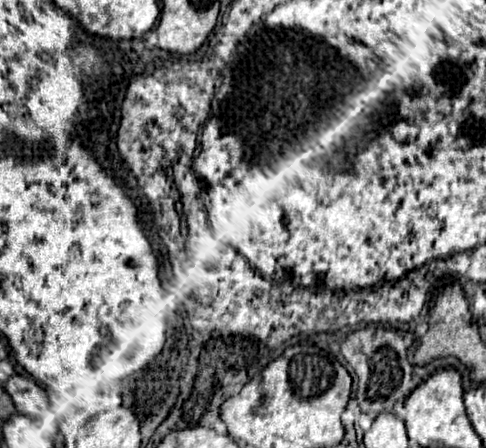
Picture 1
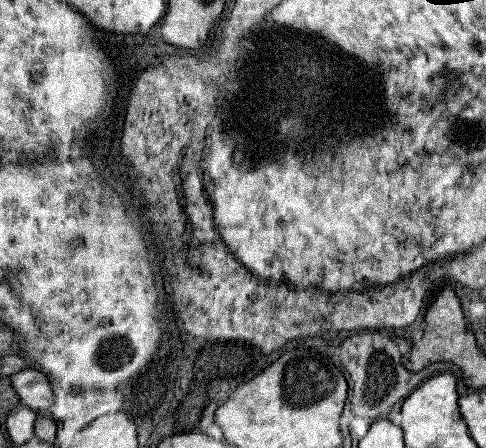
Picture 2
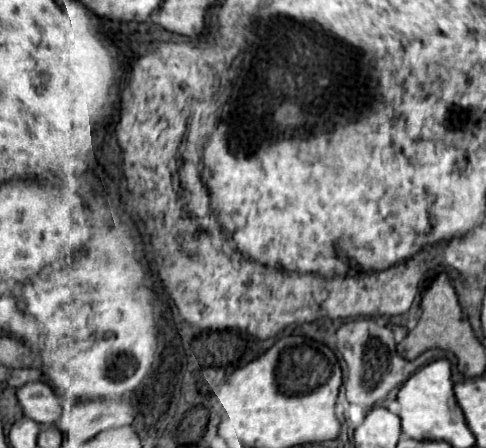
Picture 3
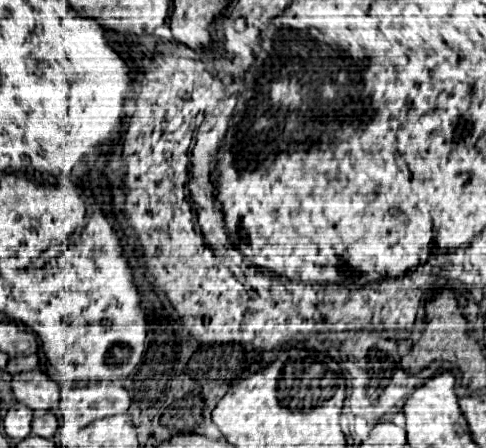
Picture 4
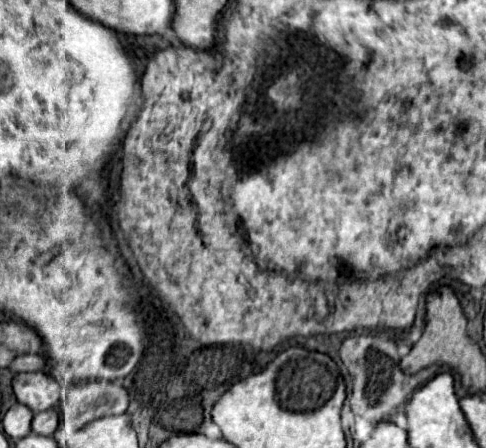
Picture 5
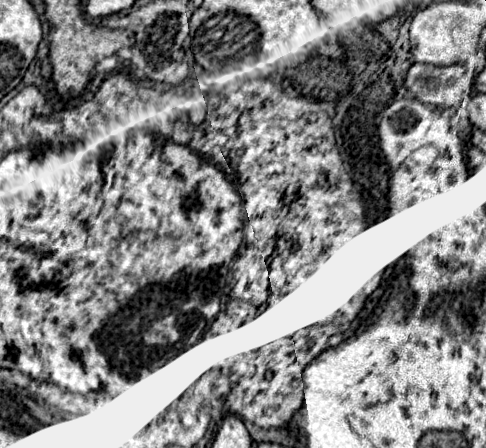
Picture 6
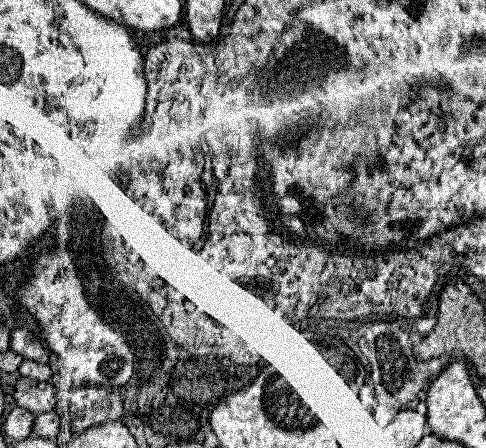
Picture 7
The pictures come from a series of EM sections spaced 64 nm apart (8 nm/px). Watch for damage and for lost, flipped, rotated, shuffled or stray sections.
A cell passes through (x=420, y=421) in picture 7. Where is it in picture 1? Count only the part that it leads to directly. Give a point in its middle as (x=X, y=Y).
(x=386, y=445)

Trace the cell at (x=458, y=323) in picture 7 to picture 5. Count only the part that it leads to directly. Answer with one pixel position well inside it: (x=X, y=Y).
(x=446, y=340)

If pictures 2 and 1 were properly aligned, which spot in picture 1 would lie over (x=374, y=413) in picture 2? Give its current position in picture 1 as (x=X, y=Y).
(x=378, y=408)

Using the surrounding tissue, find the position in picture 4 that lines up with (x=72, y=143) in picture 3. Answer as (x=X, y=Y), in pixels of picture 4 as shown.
(x=67, y=130)

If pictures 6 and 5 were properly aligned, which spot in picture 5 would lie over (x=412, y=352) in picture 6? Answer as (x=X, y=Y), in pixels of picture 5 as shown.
(x=54, y=158)

